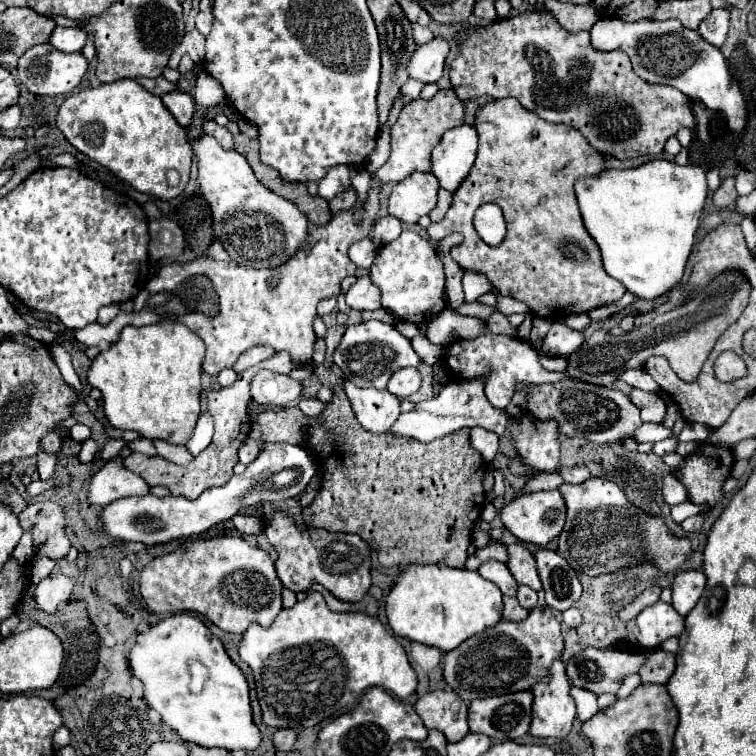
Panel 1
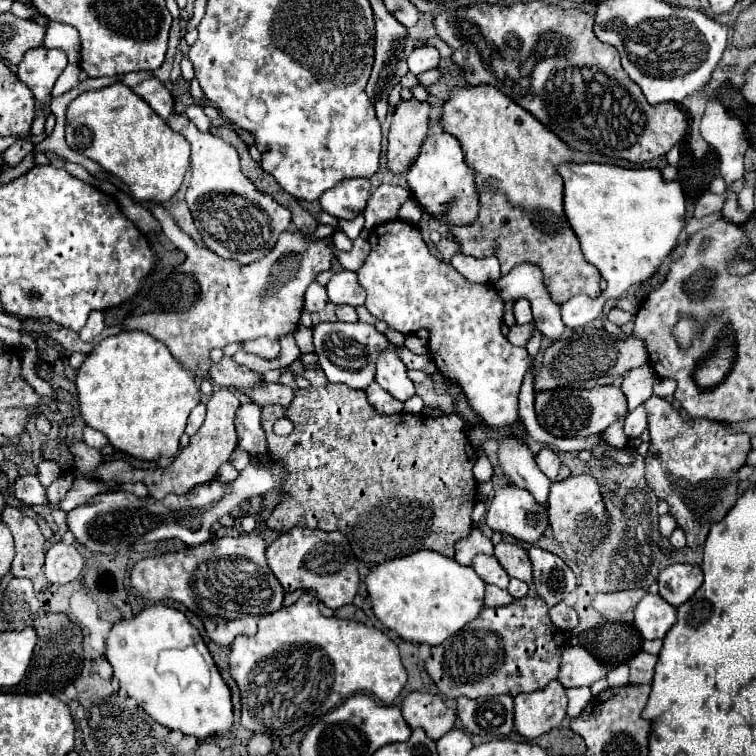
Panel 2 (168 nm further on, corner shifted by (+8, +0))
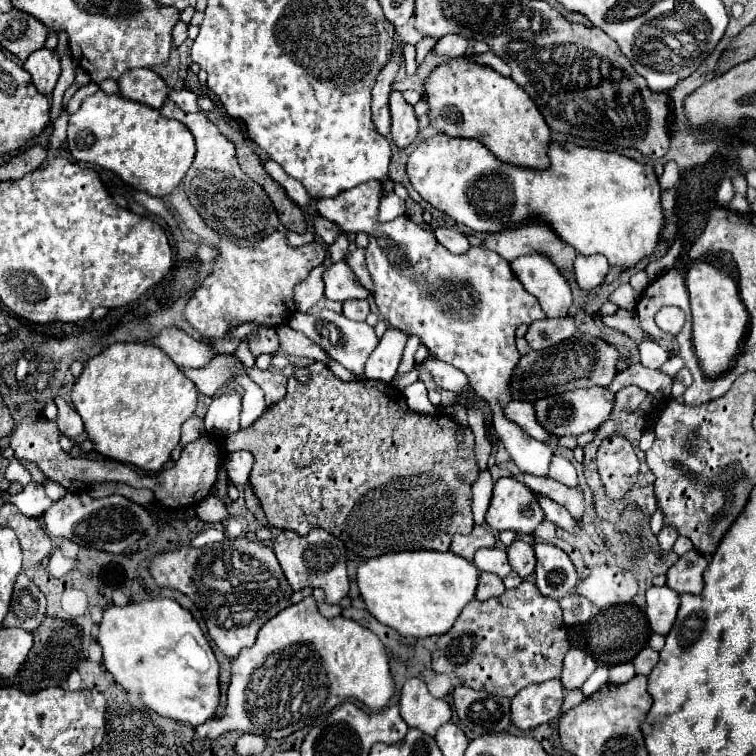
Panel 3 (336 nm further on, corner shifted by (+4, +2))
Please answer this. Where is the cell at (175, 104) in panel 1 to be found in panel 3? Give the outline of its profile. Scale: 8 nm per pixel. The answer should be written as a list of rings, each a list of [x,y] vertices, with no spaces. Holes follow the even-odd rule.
[[[132,68],[130,72],[124,72],[124,76],[118,82],[120,94],[124,98],[142,102],[156,110],[160,110],[168,100],[166,82],[150,68]]]

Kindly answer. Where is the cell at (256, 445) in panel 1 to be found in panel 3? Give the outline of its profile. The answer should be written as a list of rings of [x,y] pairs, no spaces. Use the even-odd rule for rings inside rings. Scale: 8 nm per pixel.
[[[238,450],[238,452],[232,452],[226,456],[226,472],[228,472],[228,478],[232,484],[236,486],[244,486],[248,482],[248,476],[250,476],[250,470],[252,470],[252,454],[246,452],[246,450]]]

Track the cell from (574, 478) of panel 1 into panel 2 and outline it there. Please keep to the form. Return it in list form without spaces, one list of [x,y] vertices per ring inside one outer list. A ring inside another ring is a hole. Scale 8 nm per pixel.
[[[542,448],[536,456],[536,462],[538,462],[538,468],[550,478],[550,480],[556,480],[558,476],[558,470],[560,470],[560,458],[556,456],[554,450],[550,448]]]

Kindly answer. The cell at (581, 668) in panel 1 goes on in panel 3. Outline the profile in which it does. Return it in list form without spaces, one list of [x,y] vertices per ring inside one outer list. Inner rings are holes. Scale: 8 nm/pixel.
[[[572,648],[568,650],[566,658],[564,658],[564,672],[562,672],[562,684],[564,688],[572,690],[572,688],[582,688],[582,684],[588,680],[588,676],[596,670],[596,662],[592,660],[592,656],[588,656],[586,652]]]

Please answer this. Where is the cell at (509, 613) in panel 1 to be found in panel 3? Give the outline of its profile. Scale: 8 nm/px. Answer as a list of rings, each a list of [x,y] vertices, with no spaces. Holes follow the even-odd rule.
[[[488,572],[480,574],[480,588],[476,592],[478,600],[488,600],[492,596],[502,596],[504,594],[504,582],[498,576],[492,576]]]

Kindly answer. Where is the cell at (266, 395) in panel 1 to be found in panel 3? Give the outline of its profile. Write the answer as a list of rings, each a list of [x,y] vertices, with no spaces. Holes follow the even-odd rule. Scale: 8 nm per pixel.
[[[162,330],[152,344],[162,348],[180,368],[204,368],[216,356],[210,342],[200,342],[182,330]]]

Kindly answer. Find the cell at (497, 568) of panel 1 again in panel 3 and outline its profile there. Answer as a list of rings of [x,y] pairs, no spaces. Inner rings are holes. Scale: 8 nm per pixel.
[[[480,548],[474,556],[474,564],[480,572],[490,572],[500,578],[510,574],[510,564],[506,558],[506,550],[500,548]]]

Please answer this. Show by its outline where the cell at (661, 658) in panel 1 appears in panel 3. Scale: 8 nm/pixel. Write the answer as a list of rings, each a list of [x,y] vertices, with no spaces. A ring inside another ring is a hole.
[[[648,646],[634,658],[636,674],[644,674],[644,676],[648,676],[656,664],[658,664],[658,652],[652,650],[652,648],[648,648]]]

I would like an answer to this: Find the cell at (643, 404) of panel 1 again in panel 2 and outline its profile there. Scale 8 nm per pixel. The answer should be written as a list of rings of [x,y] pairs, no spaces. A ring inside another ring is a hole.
[[[660,396],[644,402],[648,412],[650,450],[646,454],[646,478],[654,494],[666,500],[670,514],[686,534],[686,544],[698,548],[706,542],[710,526],[726,516],[738,498],[738,470],[752,450],[750,434],[734,434],[724,422],[710,418],[682,418],[680,412]],[[676,500],[702,504],[672,504]],[[716,502],[716,504],[704,504]]]

